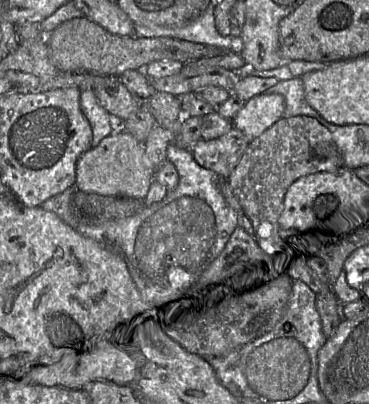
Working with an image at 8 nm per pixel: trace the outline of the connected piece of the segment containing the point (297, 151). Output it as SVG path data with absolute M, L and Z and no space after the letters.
M308 116L281 118L259 137L252 140L234 170L226 179L252 226L251 236L261 252L274 261L290 280L307 284L316 294L322 281L314 277L307 260L288 253L277 239L278 217L289 186L298 178L335 171L342 166L342 157L329 130Z

